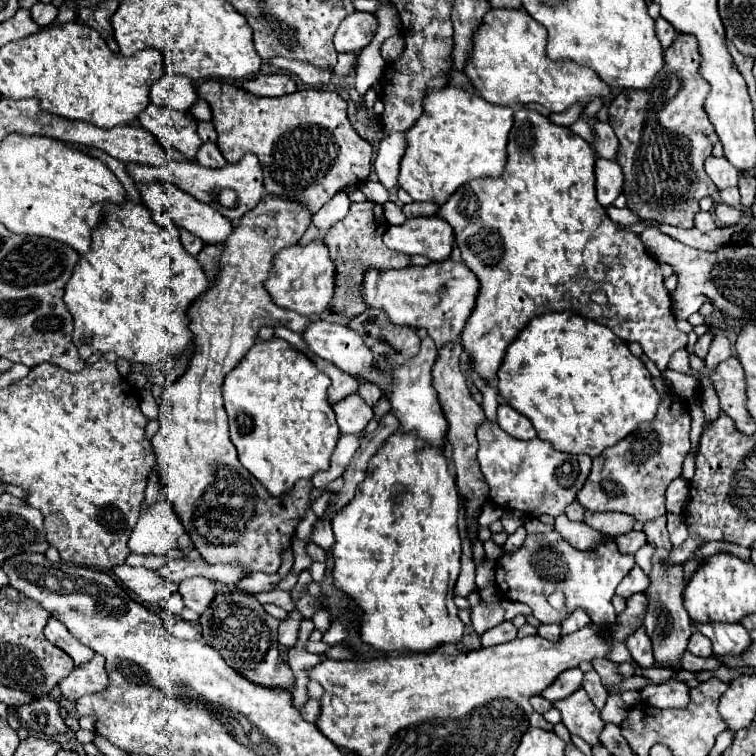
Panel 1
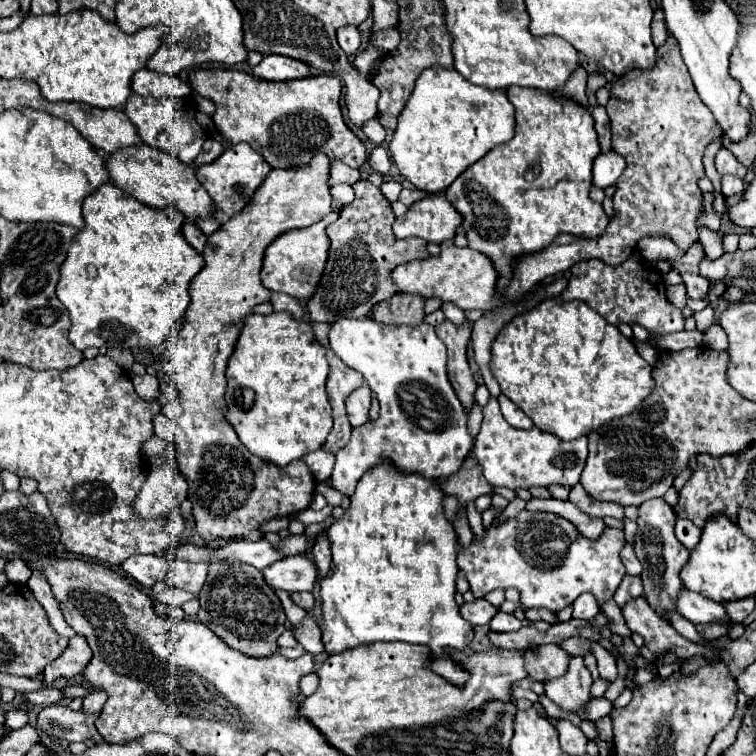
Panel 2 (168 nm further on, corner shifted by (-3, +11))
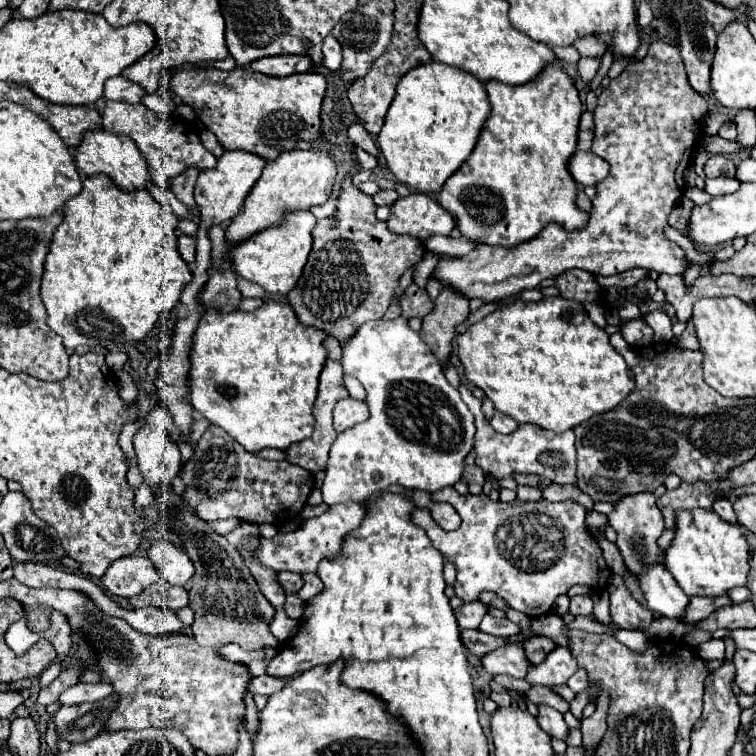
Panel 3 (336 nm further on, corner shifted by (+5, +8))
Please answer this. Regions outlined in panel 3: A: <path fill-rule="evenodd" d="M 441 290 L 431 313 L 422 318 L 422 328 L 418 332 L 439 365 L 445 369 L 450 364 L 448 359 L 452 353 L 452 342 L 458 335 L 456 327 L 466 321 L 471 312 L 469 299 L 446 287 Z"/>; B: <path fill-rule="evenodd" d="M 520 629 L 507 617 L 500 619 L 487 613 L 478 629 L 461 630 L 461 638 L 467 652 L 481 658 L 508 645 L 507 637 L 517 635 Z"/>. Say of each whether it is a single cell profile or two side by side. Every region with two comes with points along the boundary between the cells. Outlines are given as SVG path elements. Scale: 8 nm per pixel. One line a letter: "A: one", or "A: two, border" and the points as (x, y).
A: one
B: two, border (478, 630), (492, 635), (506, 638)

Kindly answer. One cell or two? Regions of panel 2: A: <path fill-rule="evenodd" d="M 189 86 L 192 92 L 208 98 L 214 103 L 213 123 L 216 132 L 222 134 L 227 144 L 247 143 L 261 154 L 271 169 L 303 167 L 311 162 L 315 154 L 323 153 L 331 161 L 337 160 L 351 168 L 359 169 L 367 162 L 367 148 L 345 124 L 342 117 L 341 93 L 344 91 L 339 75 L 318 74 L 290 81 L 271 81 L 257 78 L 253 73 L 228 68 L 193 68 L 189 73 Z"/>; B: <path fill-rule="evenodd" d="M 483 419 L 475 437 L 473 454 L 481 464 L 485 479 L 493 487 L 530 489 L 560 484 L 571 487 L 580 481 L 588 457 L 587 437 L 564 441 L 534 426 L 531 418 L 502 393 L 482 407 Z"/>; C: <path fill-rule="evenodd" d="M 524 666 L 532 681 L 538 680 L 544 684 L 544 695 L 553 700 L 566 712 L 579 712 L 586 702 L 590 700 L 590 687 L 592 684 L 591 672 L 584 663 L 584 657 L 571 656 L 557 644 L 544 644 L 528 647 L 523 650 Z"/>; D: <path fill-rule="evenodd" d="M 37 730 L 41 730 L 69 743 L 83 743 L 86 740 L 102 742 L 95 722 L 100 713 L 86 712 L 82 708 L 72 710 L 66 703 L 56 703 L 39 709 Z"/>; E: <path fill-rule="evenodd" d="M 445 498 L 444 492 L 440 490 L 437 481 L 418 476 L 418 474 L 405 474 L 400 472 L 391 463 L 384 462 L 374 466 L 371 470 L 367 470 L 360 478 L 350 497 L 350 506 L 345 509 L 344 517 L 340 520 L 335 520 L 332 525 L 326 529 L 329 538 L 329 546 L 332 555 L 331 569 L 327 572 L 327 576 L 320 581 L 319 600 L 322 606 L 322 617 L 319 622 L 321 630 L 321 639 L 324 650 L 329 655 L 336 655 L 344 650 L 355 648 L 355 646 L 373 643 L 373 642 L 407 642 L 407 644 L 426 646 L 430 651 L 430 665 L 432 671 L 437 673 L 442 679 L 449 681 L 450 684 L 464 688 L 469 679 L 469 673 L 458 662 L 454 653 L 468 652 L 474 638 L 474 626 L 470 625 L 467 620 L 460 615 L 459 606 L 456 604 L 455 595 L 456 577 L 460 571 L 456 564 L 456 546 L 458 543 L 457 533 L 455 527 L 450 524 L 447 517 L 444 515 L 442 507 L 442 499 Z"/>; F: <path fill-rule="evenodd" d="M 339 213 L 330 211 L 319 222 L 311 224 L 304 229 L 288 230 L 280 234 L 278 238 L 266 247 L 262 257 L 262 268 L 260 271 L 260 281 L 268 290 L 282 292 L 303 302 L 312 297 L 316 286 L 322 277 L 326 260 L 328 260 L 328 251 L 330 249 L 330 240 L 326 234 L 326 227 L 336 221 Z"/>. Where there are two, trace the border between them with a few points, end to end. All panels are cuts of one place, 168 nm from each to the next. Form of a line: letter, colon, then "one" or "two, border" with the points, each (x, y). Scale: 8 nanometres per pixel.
A: one
B: two, border (497, 398), (499, 412), (513, 427), (533, 427)
C: two, border (571, 656), (565, 672), (549, 679), (546, 683)
D: one
E: one
F: one

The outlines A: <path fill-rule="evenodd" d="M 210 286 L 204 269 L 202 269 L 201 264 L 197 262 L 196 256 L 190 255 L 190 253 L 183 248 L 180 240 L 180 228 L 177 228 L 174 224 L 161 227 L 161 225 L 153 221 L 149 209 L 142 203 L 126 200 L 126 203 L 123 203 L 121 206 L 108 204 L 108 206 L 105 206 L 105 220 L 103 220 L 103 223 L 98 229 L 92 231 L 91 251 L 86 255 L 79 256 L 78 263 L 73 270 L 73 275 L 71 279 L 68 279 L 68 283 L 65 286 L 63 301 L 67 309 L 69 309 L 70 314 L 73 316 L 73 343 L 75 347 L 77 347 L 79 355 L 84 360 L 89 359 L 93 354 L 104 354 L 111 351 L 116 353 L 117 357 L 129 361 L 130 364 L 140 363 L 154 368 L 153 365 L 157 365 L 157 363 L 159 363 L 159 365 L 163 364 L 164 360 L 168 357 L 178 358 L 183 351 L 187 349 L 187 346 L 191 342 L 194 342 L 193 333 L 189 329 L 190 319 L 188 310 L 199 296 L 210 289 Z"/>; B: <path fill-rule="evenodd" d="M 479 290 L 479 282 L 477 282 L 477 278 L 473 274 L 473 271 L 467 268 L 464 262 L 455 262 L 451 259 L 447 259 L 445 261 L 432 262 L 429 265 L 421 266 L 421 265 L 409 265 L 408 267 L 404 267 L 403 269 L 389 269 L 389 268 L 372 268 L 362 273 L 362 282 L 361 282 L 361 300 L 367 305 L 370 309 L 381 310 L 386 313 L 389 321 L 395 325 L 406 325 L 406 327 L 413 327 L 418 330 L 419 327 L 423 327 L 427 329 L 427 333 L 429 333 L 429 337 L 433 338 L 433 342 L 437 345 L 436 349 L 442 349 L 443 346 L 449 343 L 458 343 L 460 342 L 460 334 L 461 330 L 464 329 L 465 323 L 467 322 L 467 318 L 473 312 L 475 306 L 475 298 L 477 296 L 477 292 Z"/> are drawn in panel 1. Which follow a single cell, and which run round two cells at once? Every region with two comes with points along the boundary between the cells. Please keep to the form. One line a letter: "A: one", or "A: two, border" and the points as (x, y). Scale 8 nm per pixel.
A: one
B: one

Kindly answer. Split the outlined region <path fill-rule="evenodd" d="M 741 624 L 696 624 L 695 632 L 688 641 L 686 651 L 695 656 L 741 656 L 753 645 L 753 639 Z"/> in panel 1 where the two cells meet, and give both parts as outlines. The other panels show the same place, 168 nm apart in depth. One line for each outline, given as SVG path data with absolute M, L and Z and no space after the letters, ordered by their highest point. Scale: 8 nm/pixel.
M696 624L695 630L710 639L714 656L741 656L749 651L754 642L750 631L741 624Z
M695 630L689 638L686 651L699 657L710 657L713 654L712 643L708 637L705 637L698 630Z

